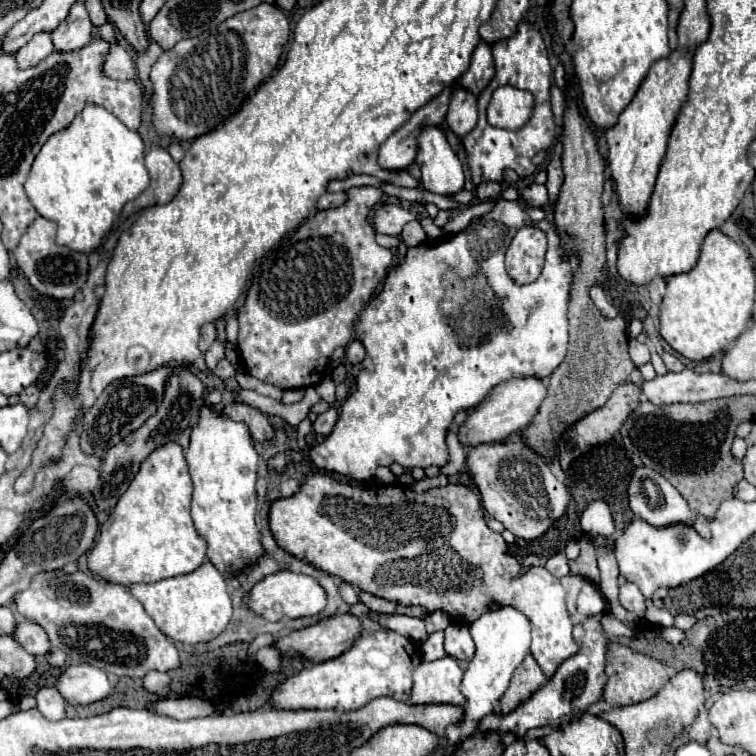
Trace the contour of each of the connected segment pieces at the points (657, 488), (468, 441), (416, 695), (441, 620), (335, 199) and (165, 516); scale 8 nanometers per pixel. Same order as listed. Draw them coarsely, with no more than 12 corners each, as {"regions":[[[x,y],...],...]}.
{"regions":[[[638,467],[628,487],[636,517],[688,525],[710,539],[708,521],[690,511],[658,471]],[[546,381],[498,385],[458,427],[462,447],[520,433],[546,397]],[[442,657],[414,671],[410,701],[464,705],[462,669]],[[444,611],[426,615],[428,633],[448,627],[450,617]],[[324,193],[318,199],[318,209],[340,207],[346,193]],[[184,449],[140,465],[88,569],[156,583],[198,569]]]}

